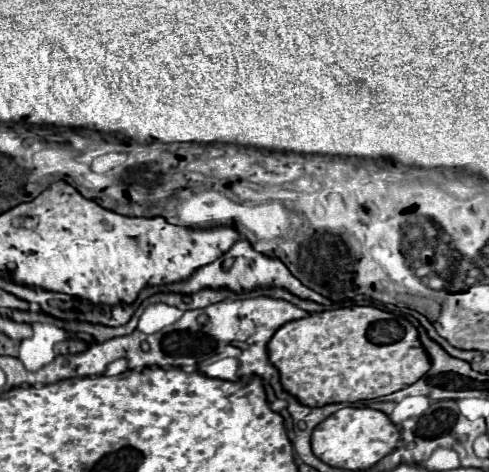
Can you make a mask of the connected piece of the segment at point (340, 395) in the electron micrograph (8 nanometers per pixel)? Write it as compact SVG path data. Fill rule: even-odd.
M374 306L338 308L286 322L270 338L268 356L280 372L282 388L288 394L292 394L300 404L310 408L380 398L418 382L430 370L428 354L422 350L422 344L418 342L418 330L406 318L396 316L392 312L384 312Z

